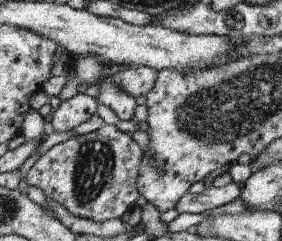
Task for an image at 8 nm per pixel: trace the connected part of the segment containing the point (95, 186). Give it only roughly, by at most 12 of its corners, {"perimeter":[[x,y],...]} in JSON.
{"perimeter":[[105,124],[52,146],[26,173],[76,217],[140,200],[144,151]]}

